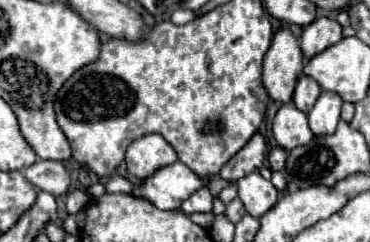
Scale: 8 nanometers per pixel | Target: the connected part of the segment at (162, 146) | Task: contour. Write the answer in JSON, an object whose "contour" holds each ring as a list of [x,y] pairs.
{"contour":[[[148,134],[138,140],[134,140],[126,150],[126,166],[128,176],[144,180],[152,176],[152,172],[170,166],[178,160],[174,148],[160,136],[160,134]]]}

